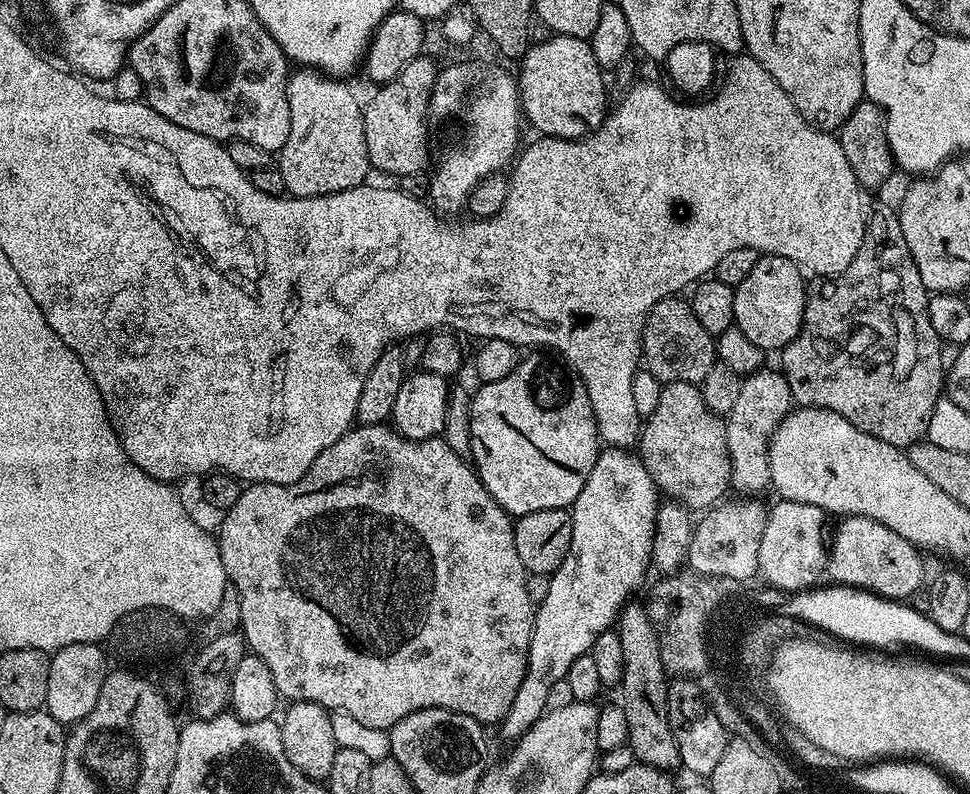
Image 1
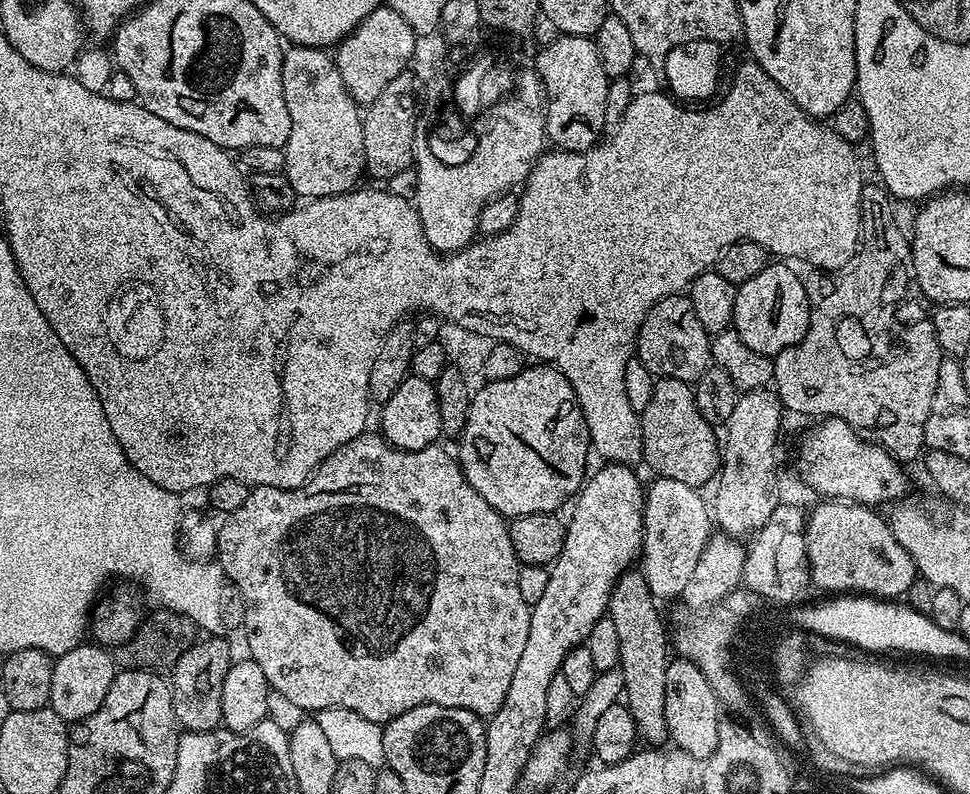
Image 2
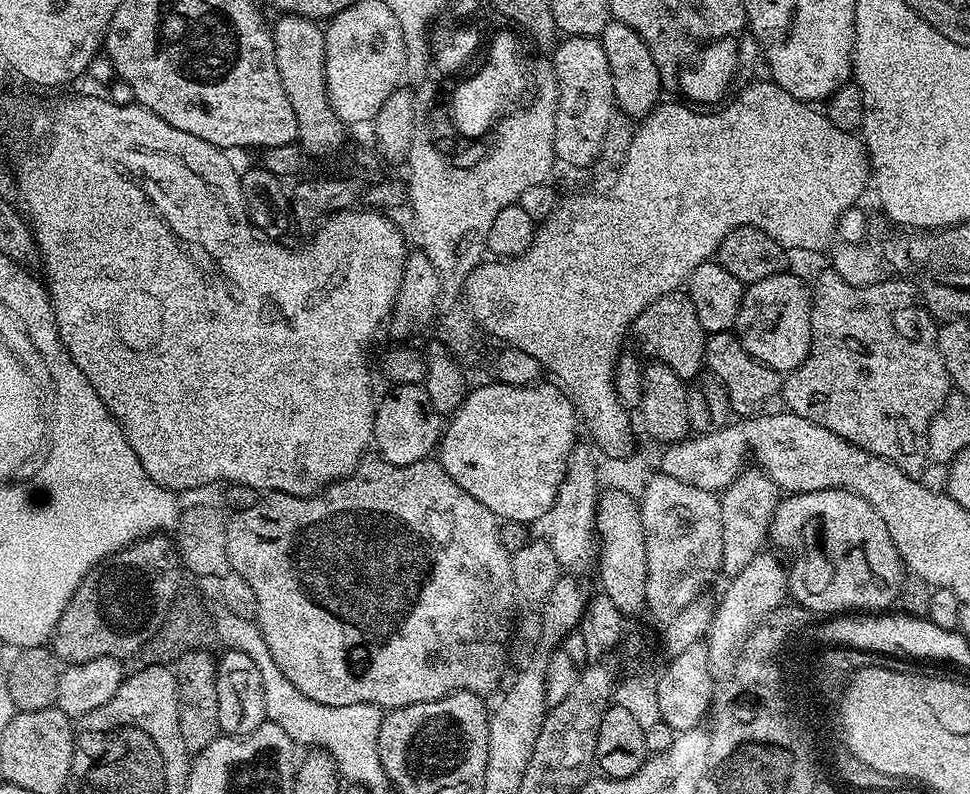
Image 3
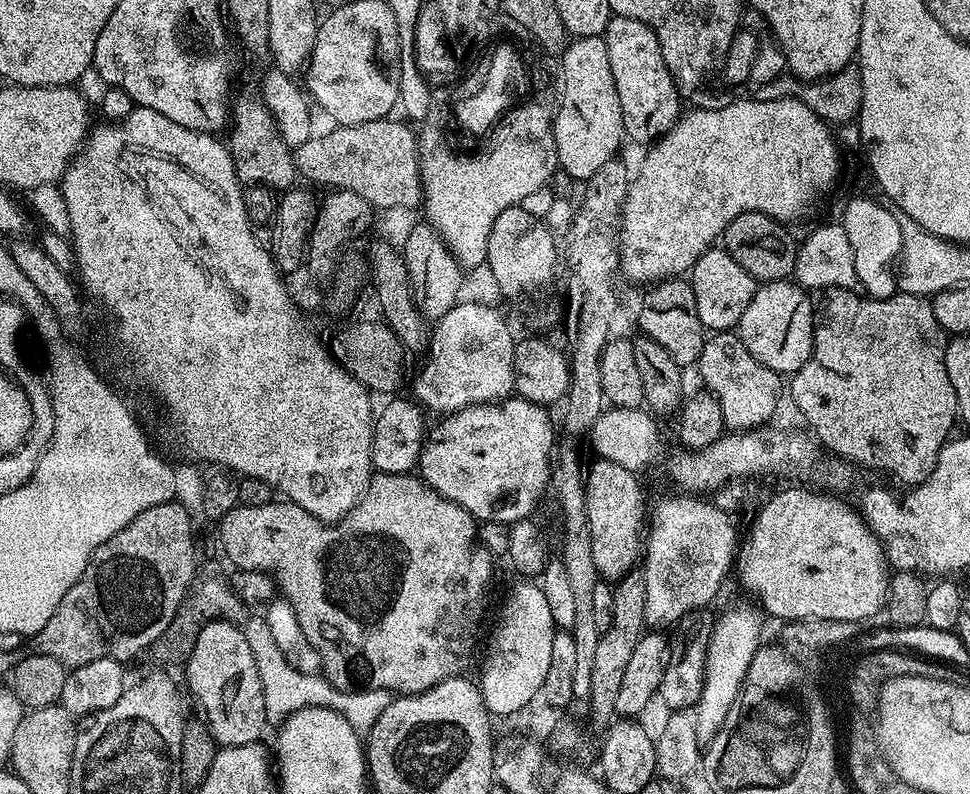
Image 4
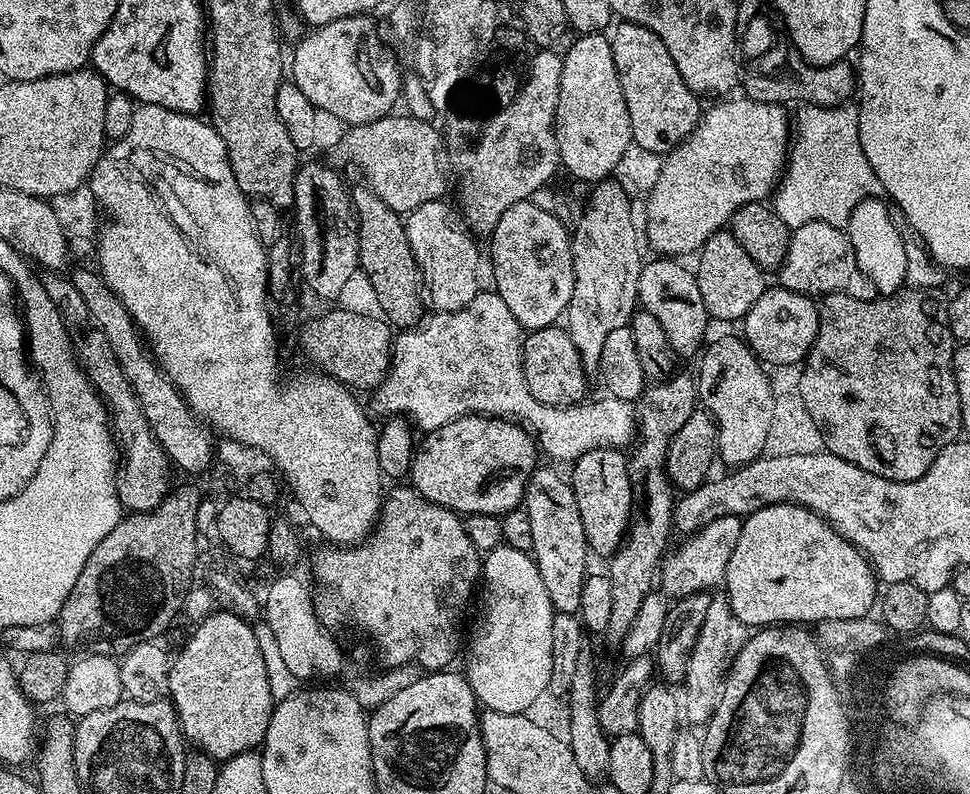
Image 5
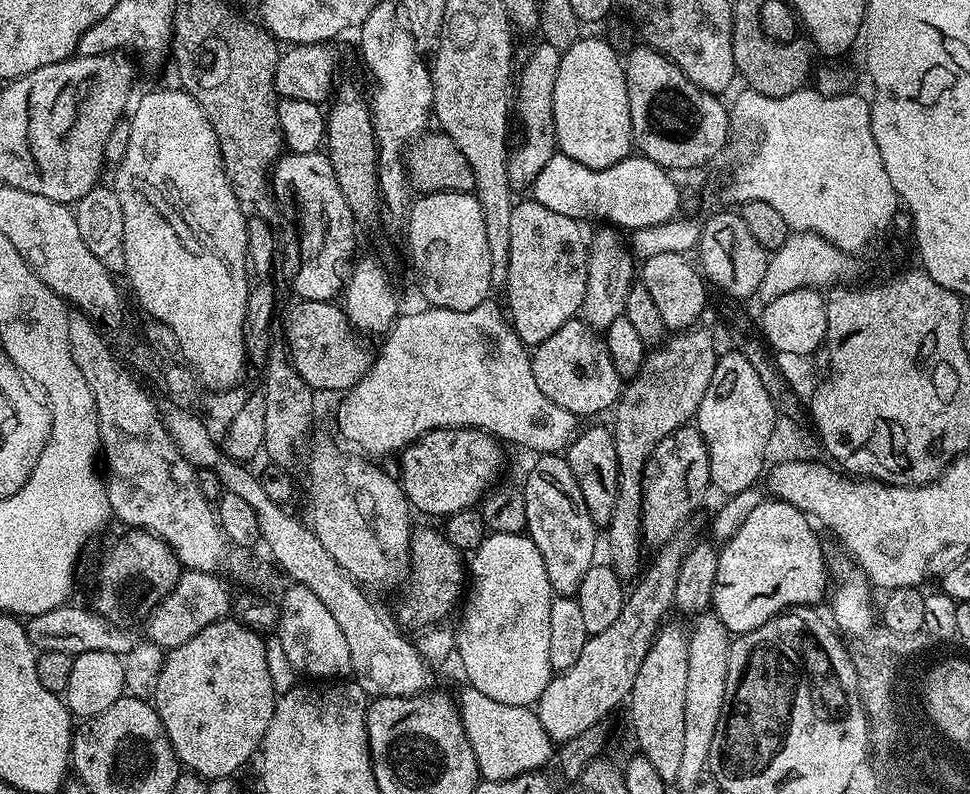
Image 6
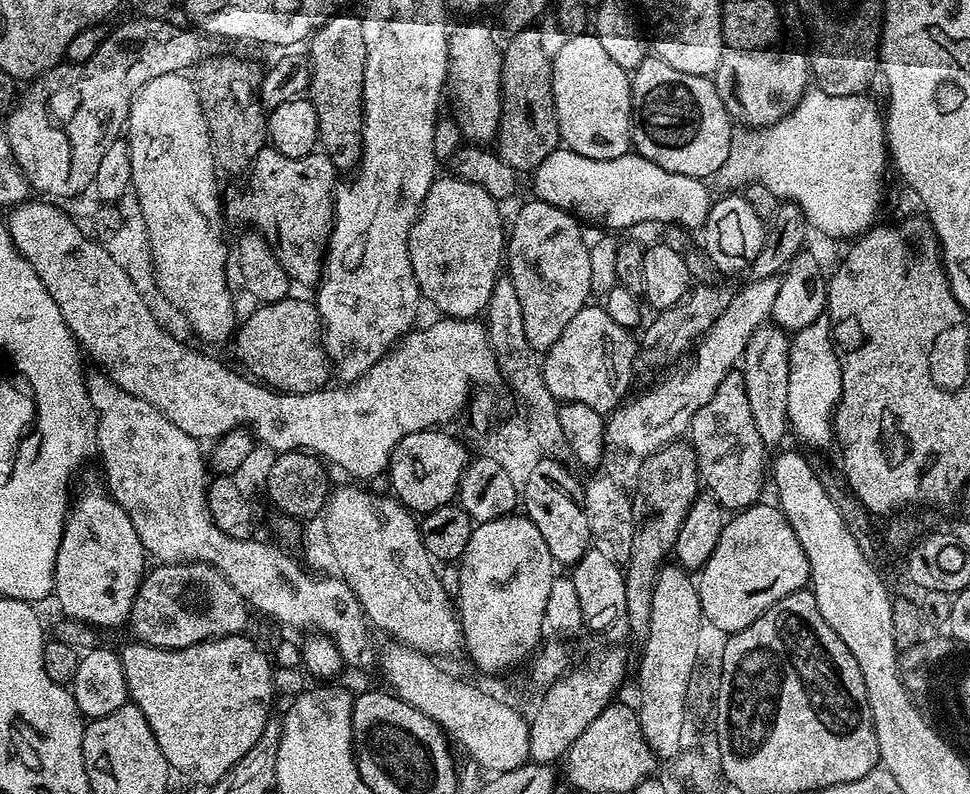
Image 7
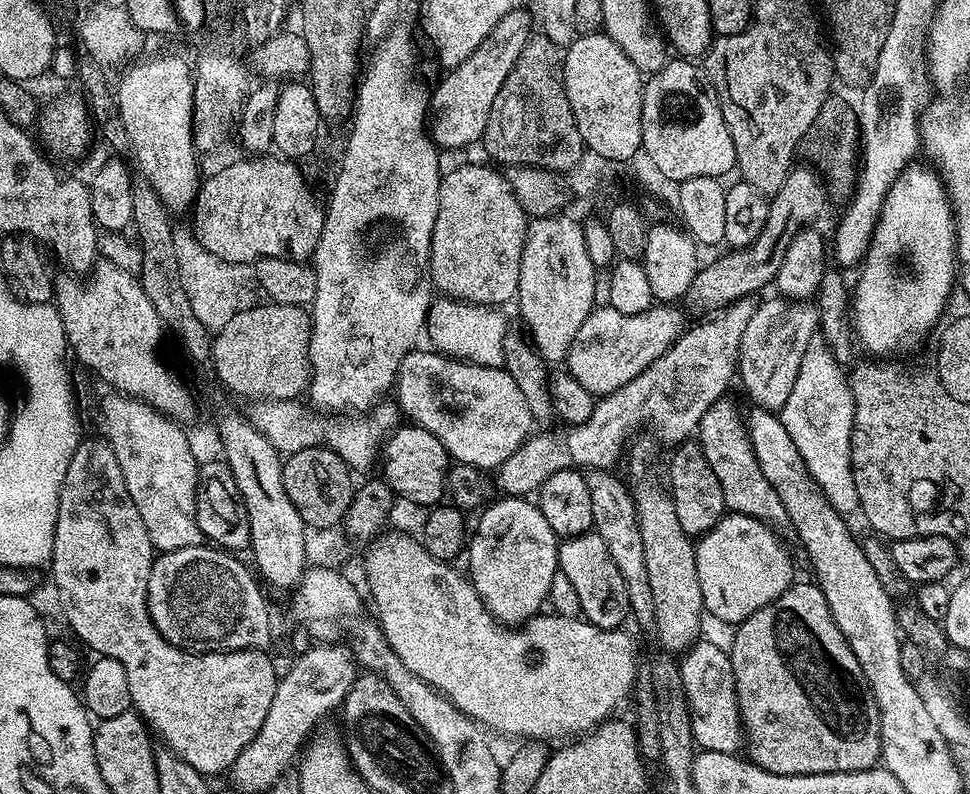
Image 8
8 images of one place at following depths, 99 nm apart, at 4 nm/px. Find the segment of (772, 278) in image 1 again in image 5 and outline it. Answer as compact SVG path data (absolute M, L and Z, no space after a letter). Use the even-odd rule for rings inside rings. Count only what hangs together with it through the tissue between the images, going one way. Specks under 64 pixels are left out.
M768 286L765 287L762 298L758 298L758 302L754 302L754 306L750 306L750 310L744 315L742 336L765 365L799 365L812 349L819 325L820 313L813 297L803 296L801 292L792 292L788 288Z

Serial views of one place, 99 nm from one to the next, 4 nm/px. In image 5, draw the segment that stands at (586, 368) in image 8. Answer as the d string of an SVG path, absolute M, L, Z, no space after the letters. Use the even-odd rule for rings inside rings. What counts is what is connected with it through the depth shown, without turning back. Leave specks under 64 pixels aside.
M551 326L540 331L529 331L523 337L522 370L526 374L526 386L538 402L555 408L566 408L579 404L585 399L584 391L588 388L589 373L585 372L574 342L563 327Z

